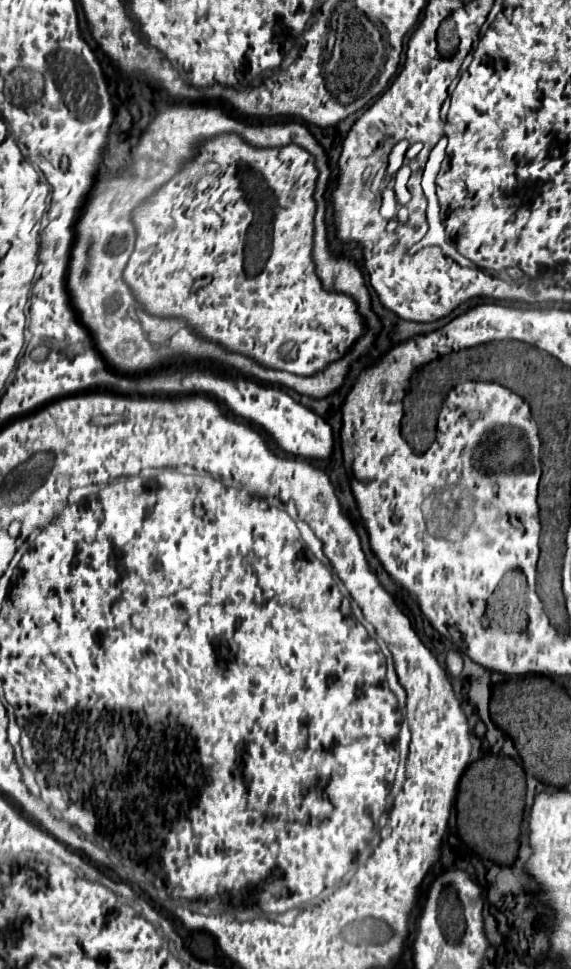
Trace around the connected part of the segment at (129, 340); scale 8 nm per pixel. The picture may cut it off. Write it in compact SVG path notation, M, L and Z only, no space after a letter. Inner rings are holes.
M168 104L156 108L156 116L152 124L146 128L146 132L140 136L138 144L132 150L132 164L128 170L120 174L108 174L104 172L86 204L86 212L82 214L76 230L76 244L72 250L72 262L70 262L70 274L68 274L68 290L72 294L74 306L80 314L82 324L94 334L96 346L102 352L102 356L116 368L118 372L134 374L134 372L150 372L158 366L172 364L170 360L186 360L186 362L202 362L210 366L218 366L224 370L232 370L236 374L242 374L246 378L252 378L262 384L278 384L296 390L298 394L306 394L312 398L324 398L336 388L340 388L350 364L362 356L374 342L376 334L380 332L382 324L378 316L370 310L370 296L364 286L362 272L352 264L348 258L336 258L326 242L326 224L324 224L324 210L326 210L326 190L330 182L330 168L324 148L316 142L316 138L308 132L304 124L298 122L286 122L286 124L274 124L274 126L252 126L246 124L230 114L226 114L220 106L212 104ZM220 134L238 134L244 142L250 142L250 146L286 146L286 144L298 144L306 152L314 154L316 166L318 166L318 180L314 190L314 202L316 202L316 214L314 214L314 264L318 270L318 278L326 290L334 290L338 294L350 296L360 316L364 318L366 332L356 340L356 344L340 358L338 362L332 362L326 372L302 378L284 370L270 370L264 366L258 366L252 358L246 358L242 354L230 354L228 350L222 350L222 346L214 346L214 342L202 342L182 322L182 318L158 318L152 314L146 314L142 306L138 306L138 300L134 298L130 286L124 282L122 272L126 268L126 262L130 258L130 250L134 248L136 230L132 224L132 212L138 202L144 202L148 194L154 194L158 186L164 186L190 158L196 156L202 142L220 136Z

